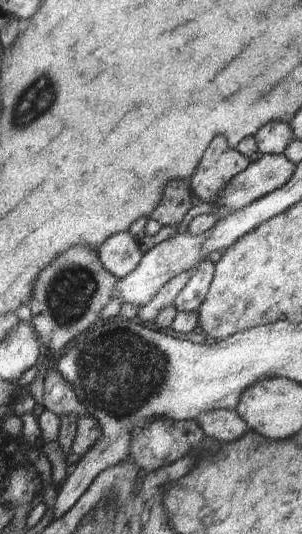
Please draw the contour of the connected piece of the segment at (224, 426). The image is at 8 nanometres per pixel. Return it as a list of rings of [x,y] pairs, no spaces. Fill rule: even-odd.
[[[216,410],[201,413],[195,419],[205,431],[206,436],[219,442],[231,442],[245,434],[247,423],[233,410]]]

